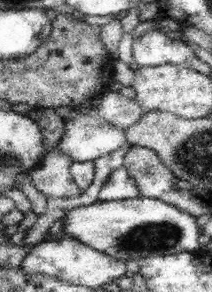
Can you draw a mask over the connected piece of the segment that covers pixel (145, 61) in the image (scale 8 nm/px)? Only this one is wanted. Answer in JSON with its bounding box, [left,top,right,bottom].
[132,30,196,68]

